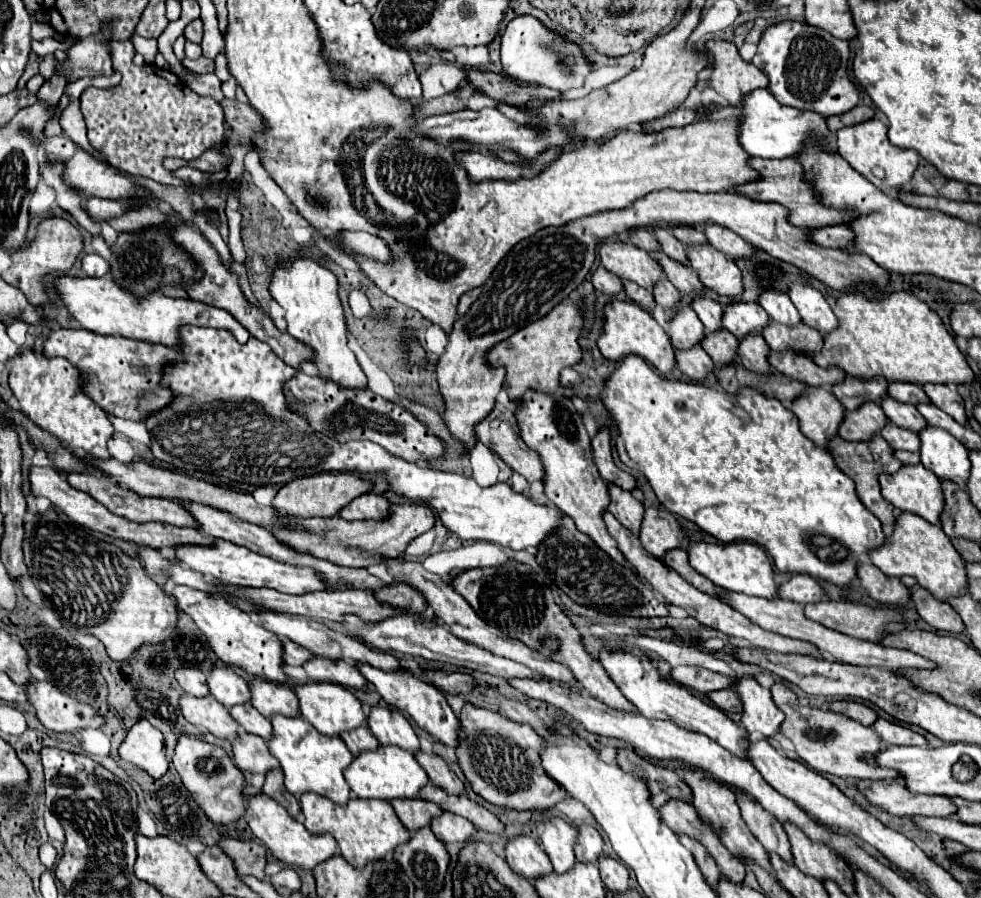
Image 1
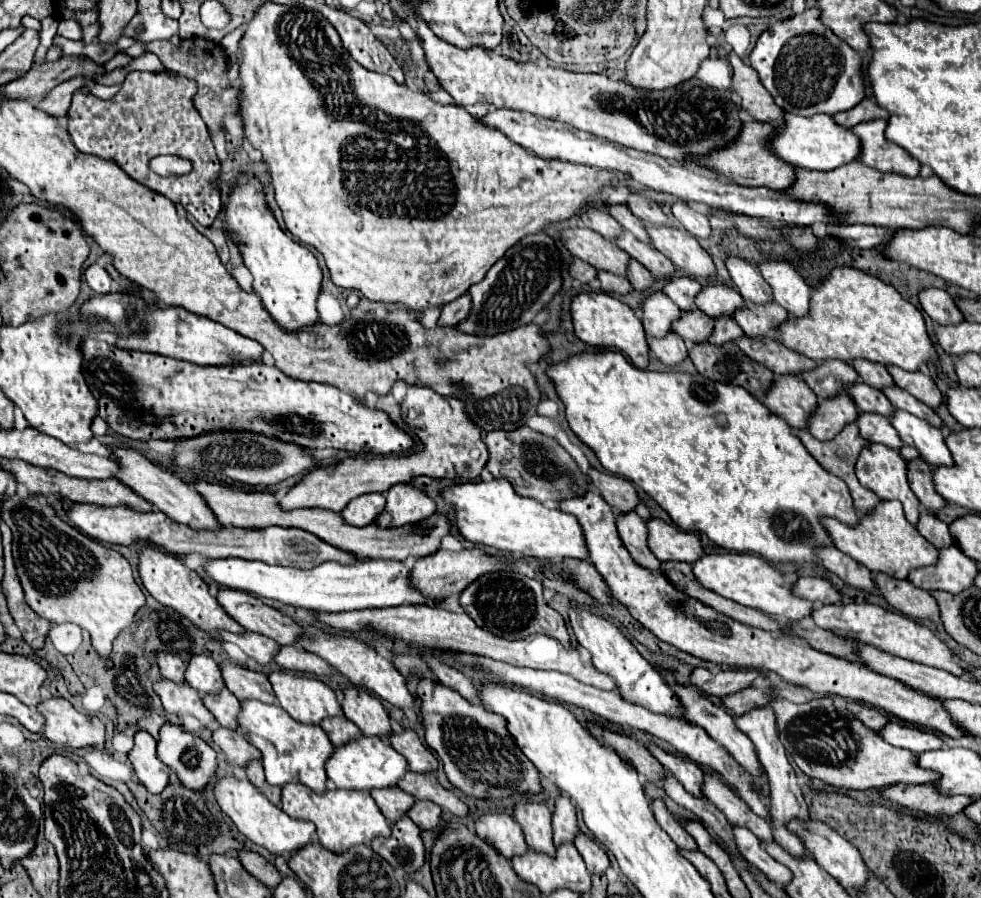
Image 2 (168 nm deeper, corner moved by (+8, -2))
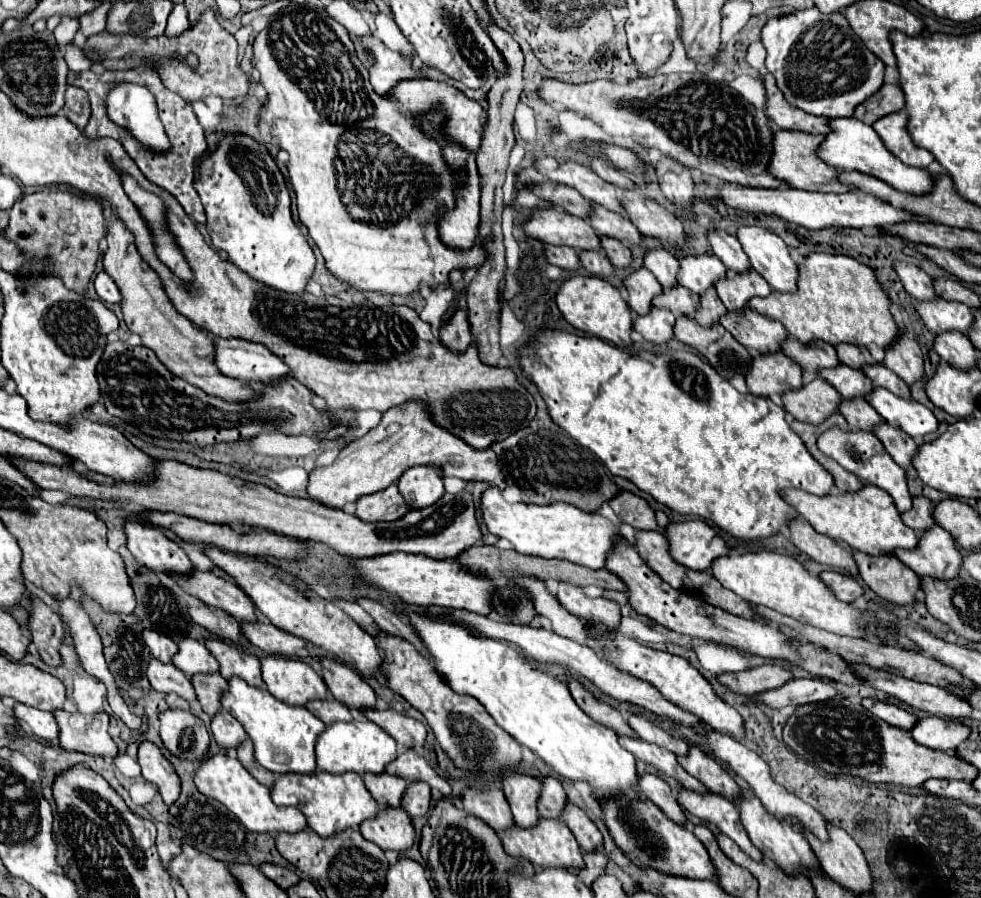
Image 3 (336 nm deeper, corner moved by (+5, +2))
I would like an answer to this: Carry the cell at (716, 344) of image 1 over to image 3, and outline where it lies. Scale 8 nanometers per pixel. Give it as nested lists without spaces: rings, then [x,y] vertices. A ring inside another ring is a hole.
[[[675,285],[671,289],[663,289],[663,293],[659,293],[653,303],[655,307],[669,309],[675,315],[691,315],[699,305],[699,295],[695,295],[693,291],[687,291],[687,287]]]

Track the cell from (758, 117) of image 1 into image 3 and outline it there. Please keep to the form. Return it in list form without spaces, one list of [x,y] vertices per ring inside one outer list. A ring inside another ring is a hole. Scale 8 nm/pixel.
[[[831,119],[831,133],[825,135],[825,141],[819,147],[819,157],[825,163],[831,163],[837,169],[843,171],[859,171],[865,175],[871,175],[875,179],[885,181],[887,185],[895,187],[901,193],[911,193],[911,195],[925,195],[933,189],[935,185],[935,175],[925,169],[925,167],[909,167],[905,163],[901,163],[895,155],[891,155],[891,151],[887,151],[887,147],[883,145],[883,141],[879,139],[879,135],[875,133],[875,129],[859,119]]]

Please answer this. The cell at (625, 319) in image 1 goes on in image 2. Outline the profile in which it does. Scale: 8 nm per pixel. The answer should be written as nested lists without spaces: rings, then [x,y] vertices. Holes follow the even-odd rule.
[[[580,293],[572,299],[572,319],[574,319],[574,331],[576,335],[592,345],[592,347],[606,347],[616,349],[630,357],[630,361],[638,369],[648,369],[650,363],[650,347],[646,341],[646,331],[642,321],[636,317],[636,313],[622,303],[620,299],[608,295],[608,293]]]

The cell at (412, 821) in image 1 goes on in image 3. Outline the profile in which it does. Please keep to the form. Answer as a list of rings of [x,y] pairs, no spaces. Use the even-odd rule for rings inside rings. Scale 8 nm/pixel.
[[[383,773],[383,775],[363,775],[363,781],[369,793],[375,797],[379,811],[401,805],[401,797],[407,789],[407,783],[403,779]]]

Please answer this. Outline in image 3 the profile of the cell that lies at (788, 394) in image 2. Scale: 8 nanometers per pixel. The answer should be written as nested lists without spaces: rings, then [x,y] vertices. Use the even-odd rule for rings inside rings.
[[[781,351],[753,357],[751,371],[747,371],[745,381],[749,393],[755,393],[759,397],[767,397],[773,393],[781,395],[803,385],[801,367]]]

